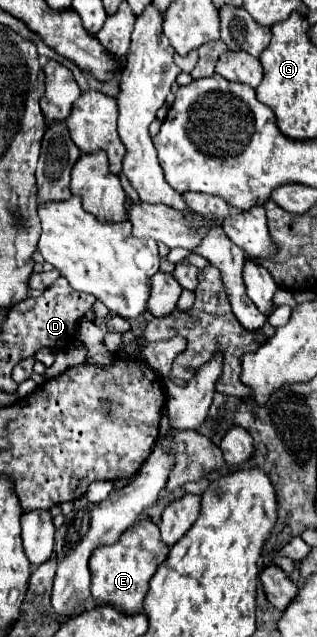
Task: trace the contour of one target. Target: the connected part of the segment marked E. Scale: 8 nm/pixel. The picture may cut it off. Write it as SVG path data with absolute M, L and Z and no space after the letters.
M139 519L131 525L115 545L97 547L89 559L91 571L91 595L97 605L111 605L121 613L135 615L143 607L143 599L149 589L149 579L157 567L167 559L169 547L161 541L159 527L151 519Z

